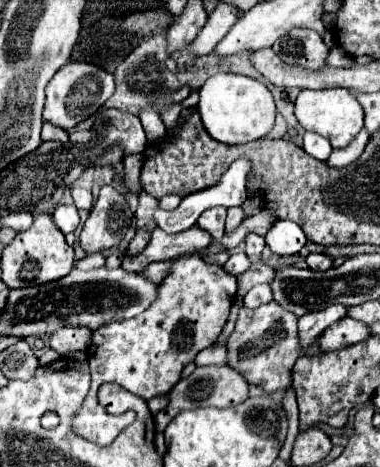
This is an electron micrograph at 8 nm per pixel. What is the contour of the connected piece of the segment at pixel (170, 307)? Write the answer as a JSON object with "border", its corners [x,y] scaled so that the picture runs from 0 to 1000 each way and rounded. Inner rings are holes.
{"border":[[[476,546],[455,555],[445,585],[418,606],[413,623],[413,640],[371,675],[245,709],[229,747],[239,833],[197,897],[197,923],[234,944],[287,953],[355,899],[350,878],[297,893],[261,867],[255,833],[266,820],[313,820],[324,833],[382,859],[439,846],[476,812],[482,786],[503,777],[524,752],[555,743],[582,717],[618,640],[624,602],[587,572],[550,567],[524,546]]]}

